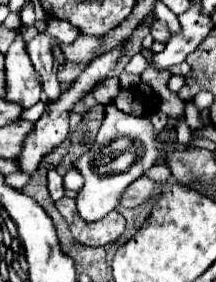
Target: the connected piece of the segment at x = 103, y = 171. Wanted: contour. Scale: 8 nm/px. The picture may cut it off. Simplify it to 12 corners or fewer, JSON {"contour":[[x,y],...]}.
{"contour":[[106,106],[74,160],[78,214],[96,222],[162,158],[148,116]]}

